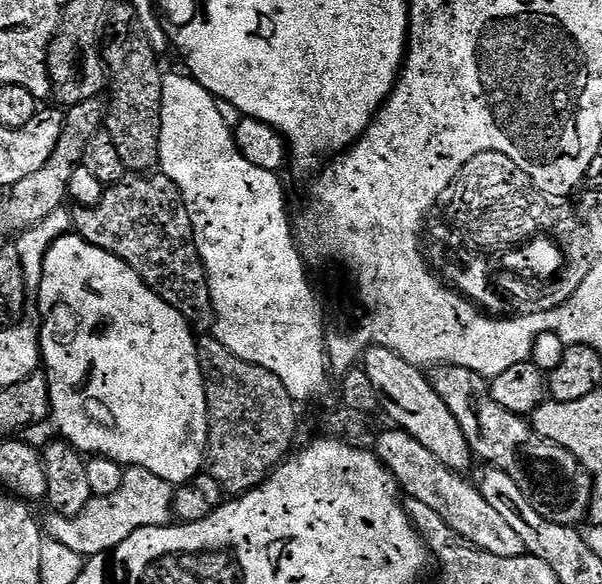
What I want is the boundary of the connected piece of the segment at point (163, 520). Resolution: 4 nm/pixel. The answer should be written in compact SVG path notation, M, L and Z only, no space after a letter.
M126 467L123 474L123 486L115 490L115 494L95 496L83 506L83 514L75 518L50 515L47 536L50 540L58 540L67 550L75 550L75 554L83 557L98 556L110 552L119 542L127 542L131 534L140 528L163 528L174 519L173 494L175 488L159 478L159 474L151 474L151 470Z

